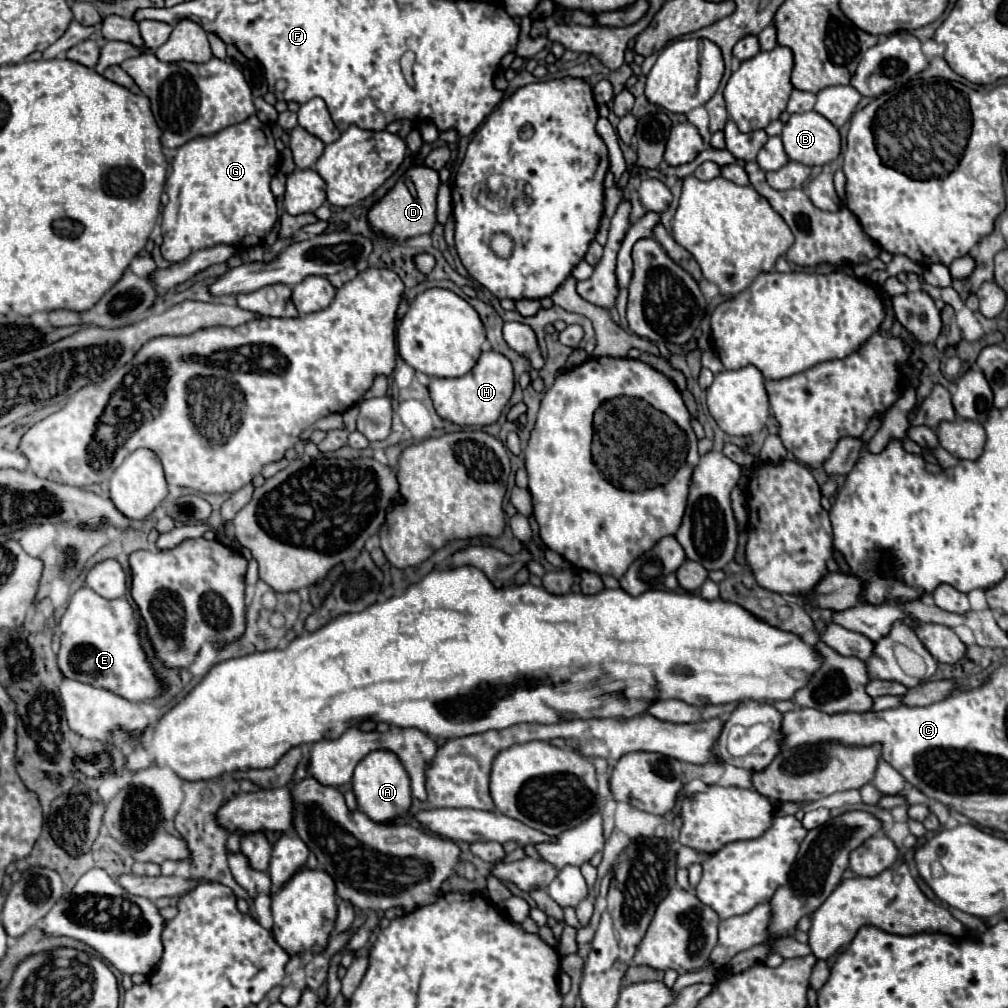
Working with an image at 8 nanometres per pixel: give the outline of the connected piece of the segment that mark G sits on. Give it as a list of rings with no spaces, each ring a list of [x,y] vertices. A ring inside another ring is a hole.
[[[256,115],[246,121],[226,127],[216,135],[198,137],[178,147],[172,159],[172,173],[166,181],[168,203],[162,211],[162,257],[170,263],[184,261],[192,251],[212,247],[218,243],[234,245],[238,249],[248,249],[262,245],[266,233],[274,227],[278,219],[276,199],[270,191],[270,181],[274,175],[274,165],[278,163],[278,151],[274,145],[272,131]]]

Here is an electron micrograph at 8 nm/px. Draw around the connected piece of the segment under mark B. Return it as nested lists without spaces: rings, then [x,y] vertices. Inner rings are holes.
[[[816,111],[792,115],[784,125],[782,141],[786,155],[808,167],[826,165],[840,155],[838,129]]]

